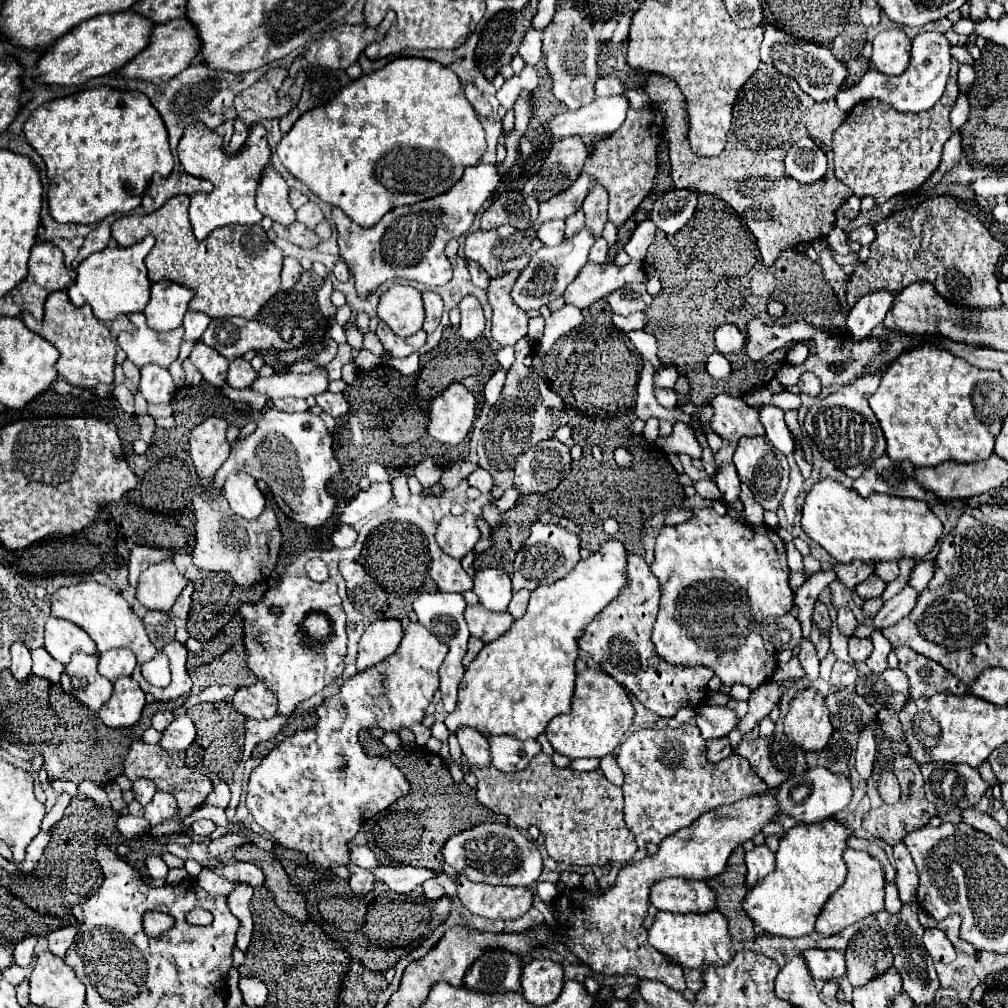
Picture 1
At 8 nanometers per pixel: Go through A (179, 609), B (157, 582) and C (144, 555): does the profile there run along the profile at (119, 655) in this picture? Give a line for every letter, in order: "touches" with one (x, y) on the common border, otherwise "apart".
A: apart
B: apart
C: apart

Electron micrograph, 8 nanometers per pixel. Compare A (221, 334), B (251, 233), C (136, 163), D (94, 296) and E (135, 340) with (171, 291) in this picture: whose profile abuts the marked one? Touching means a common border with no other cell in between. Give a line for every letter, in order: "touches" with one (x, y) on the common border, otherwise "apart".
A: apart
B: touches (181, 285)
C: apart
D: touches (149, 297)
E: touches (156, 329)

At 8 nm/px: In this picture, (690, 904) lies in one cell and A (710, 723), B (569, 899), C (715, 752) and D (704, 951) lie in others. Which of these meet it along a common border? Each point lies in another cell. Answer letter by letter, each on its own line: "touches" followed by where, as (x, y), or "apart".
A: apart
B: touches (668, 877)
C: apart
D: touches (686, 913)

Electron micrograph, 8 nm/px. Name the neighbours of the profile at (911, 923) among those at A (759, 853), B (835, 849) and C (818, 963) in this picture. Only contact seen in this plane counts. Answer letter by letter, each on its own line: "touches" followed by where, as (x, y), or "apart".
A: apart
B: apart
C: apart

